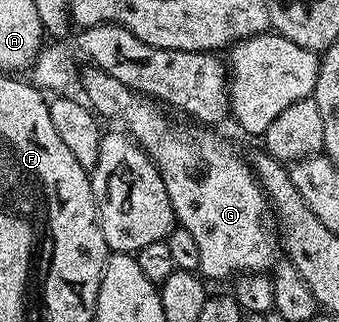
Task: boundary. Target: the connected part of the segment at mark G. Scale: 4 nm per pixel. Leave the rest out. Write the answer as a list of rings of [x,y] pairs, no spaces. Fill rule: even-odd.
[[[87,65],[83,71],[83,91],[86,102],[104,120],[116,119],[120,123],[116,124],[126,129],[131,138],[146,151],[148,157],[155,160],[159,176],[165,181],[165,189],[175,210],[178,226],[184,227],[197,244],[201,256],[198,274],[204,280],[227,278],[230,280],[244,273],[267,273],[274,268],[281,255],[281,239],[277,234],[277,223],[273,218],[267,194],[263,192],[263,187],[255,178],[250,162],[246,158],[242,159],[215,132],[218,130],[207,125],[178,127],[175,123],[167,124],[167,115],[163,112],[166,110],[158,102],[139,94],[132,87],[126,87],[121,81],[117,81],[117,77],[105,73],[94,65]]]

